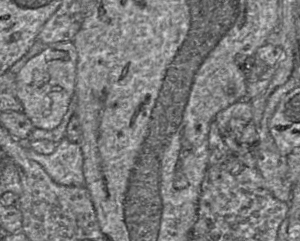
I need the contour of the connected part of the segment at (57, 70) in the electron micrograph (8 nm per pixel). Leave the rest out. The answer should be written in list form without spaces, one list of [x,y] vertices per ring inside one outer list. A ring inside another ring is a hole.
[[[72,41],[48,45],[29,59],[16,74],[16,96],[22,104],[22,112],[35,128],[52,130],[65,115],[75,93],[78,54]]]

